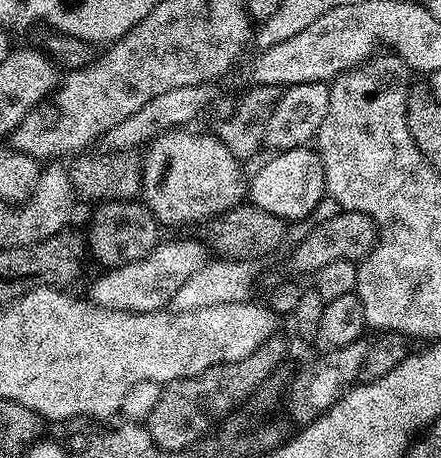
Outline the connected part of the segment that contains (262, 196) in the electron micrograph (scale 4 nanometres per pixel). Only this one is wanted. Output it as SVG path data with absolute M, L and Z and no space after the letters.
M300 146L294 150L282 150L272 155L270 162L265 162L254 174L247 186L247 198L250 203L263 212L271 212L275 216L293 224L296 218L305 218L326 197L325 173L321 156L316 149Z

